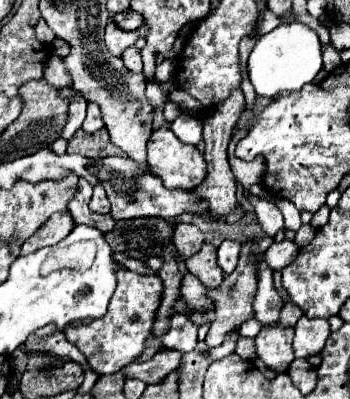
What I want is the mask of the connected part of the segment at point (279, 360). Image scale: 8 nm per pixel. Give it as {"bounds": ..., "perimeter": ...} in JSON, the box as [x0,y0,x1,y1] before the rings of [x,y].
{"bounds":[255,324,293,372],"perimeter":[[[283,324],[263,326],[261,332],[255,336],[257,356],[275,372],[287,372],[289,364],[293,362],[293,328]]]}

